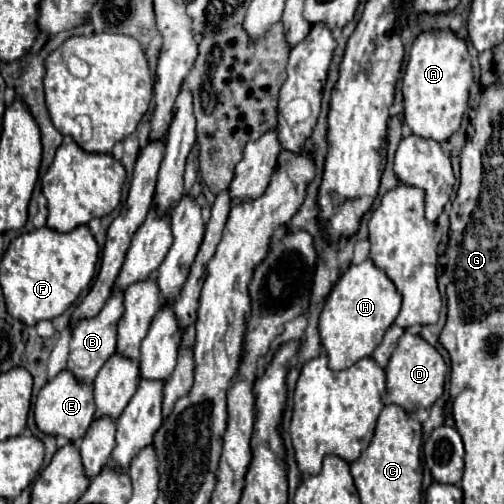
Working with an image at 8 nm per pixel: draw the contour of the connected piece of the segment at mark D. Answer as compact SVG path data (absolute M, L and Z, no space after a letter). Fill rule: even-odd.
M408 330L398 340L398 346L386 366L386 392L382 396L384 404L396 404L406 412L414 412L414 408L432 406L444 392L446 382L446 362L444 358L420 336L412 336Z

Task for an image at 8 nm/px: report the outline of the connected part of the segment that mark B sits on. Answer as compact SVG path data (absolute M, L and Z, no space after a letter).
M112 294L98 316L94 316L90 320L76 322L76 326L72 330L72 340L70 340L68 370L76 376L78 382L92 384L92 380L98 374L98 370L116 352L116 324L122 318L122 312L124 312L124 298L122 298L122 294Z

